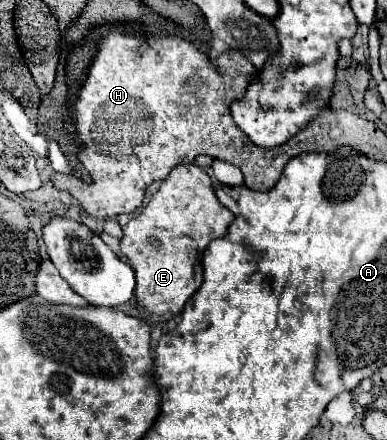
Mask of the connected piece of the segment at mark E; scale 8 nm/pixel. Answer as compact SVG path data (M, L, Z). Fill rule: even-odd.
M183 164L169 172L147 202L117 220L123 228L121 252L137 276L135 296L139 306L149 314L175 316L203 282L203 250L209 242L227 234L235 216L215 198L207 172L195 164Z

